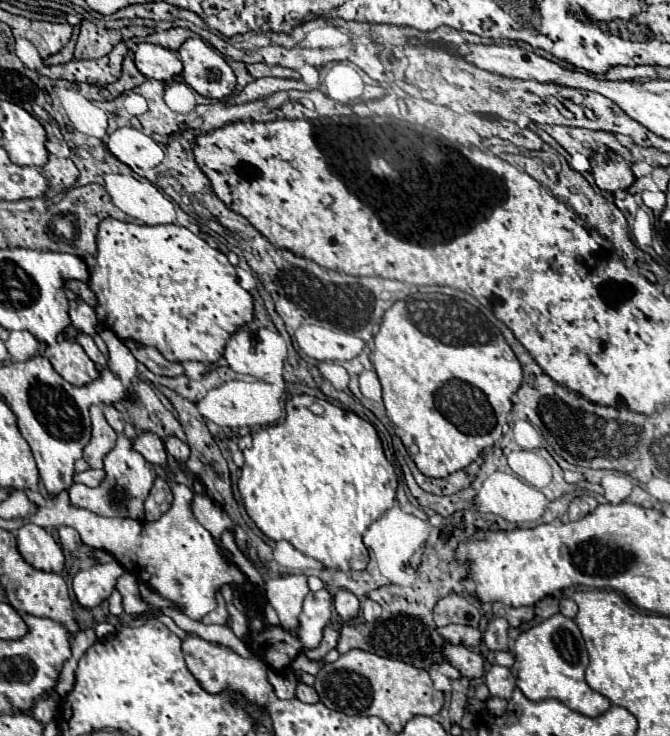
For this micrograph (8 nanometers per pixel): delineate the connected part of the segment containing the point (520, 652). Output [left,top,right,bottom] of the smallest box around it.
[511,614,609,716]

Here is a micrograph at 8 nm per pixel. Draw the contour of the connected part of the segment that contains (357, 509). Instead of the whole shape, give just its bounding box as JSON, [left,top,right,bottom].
[239,394,397,570]

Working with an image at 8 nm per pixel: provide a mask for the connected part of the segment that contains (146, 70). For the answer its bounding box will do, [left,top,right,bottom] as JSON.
[135,42,183,82]

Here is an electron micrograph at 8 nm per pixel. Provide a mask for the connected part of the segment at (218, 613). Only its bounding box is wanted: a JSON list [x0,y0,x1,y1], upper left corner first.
[202,592,229,625]

